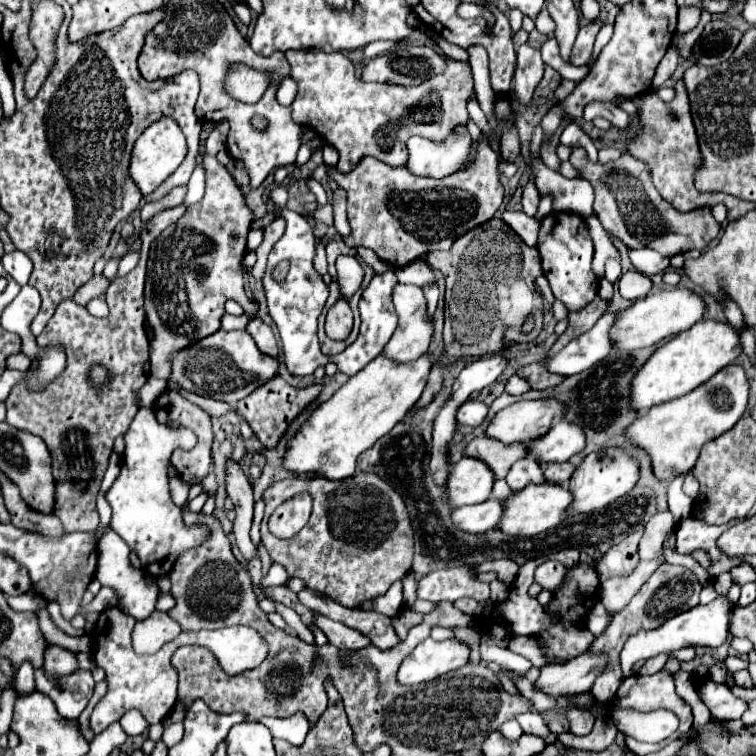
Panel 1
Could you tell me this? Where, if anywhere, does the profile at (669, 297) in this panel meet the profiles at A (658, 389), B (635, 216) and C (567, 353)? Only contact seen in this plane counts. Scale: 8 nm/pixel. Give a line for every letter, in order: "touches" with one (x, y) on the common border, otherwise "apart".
A: touches (685, 330)
B: apart
C: touches (612, 330)

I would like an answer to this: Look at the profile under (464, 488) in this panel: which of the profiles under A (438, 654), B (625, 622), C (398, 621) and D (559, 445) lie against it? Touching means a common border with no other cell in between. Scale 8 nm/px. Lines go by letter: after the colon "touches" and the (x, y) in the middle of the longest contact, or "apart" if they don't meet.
A: apart
B: apart
C: apart
D: apart

